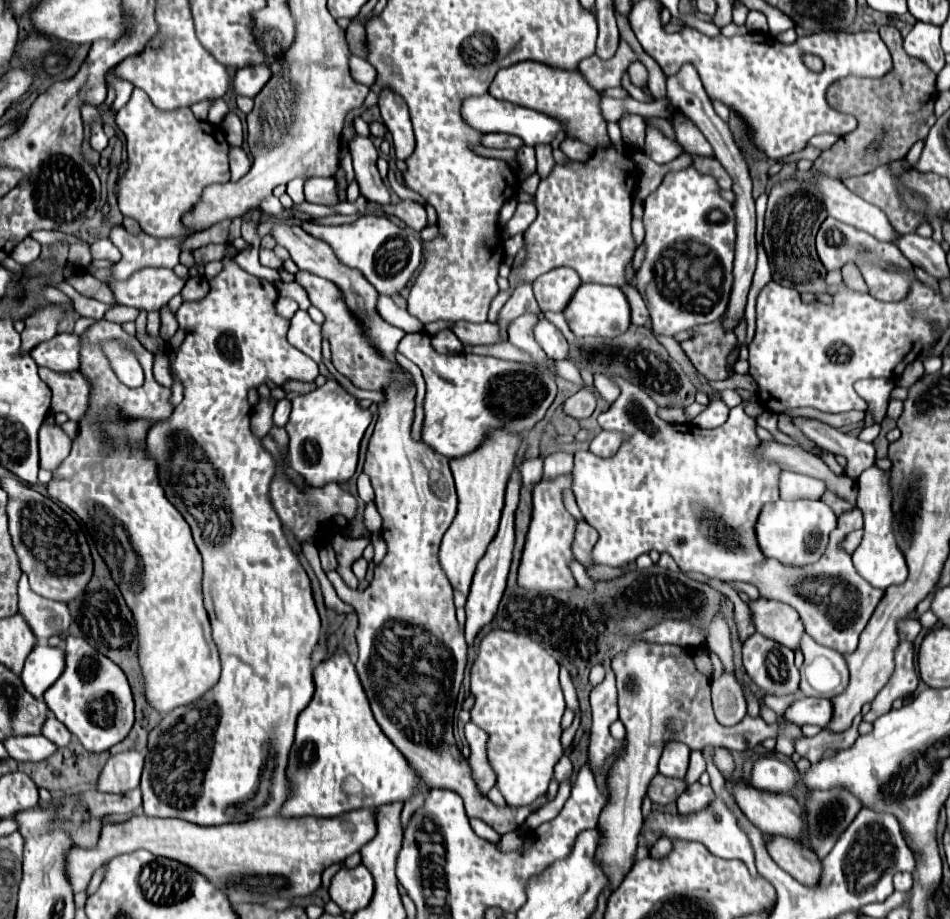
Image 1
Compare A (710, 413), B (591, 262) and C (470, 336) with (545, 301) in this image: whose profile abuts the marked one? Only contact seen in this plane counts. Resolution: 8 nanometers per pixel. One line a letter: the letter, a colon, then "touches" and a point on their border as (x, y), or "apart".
A: apart
B: touches (560, 266)
C: apart

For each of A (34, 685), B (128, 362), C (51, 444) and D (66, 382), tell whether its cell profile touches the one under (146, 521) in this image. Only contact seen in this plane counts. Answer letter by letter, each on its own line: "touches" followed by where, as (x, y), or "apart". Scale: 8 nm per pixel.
A: apart
B: touches (113, 369)
C: touches (65, 457)
D: touches (88, 396)

